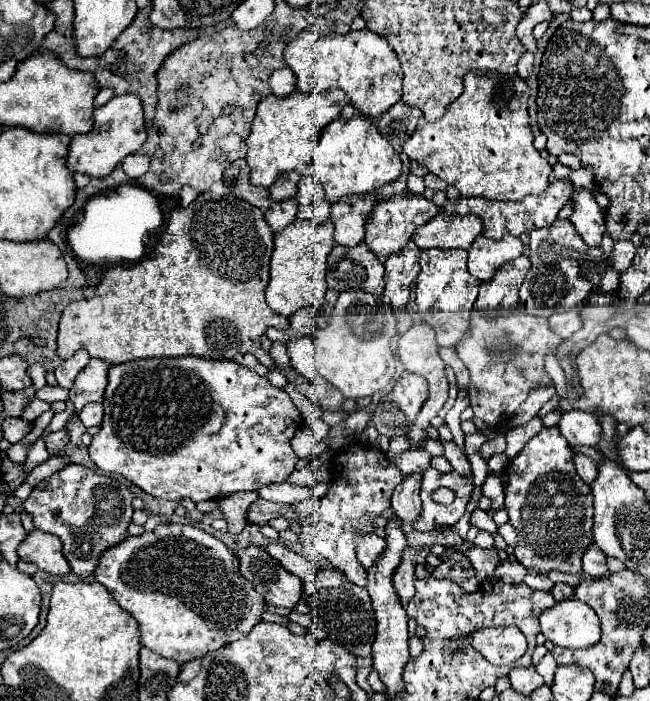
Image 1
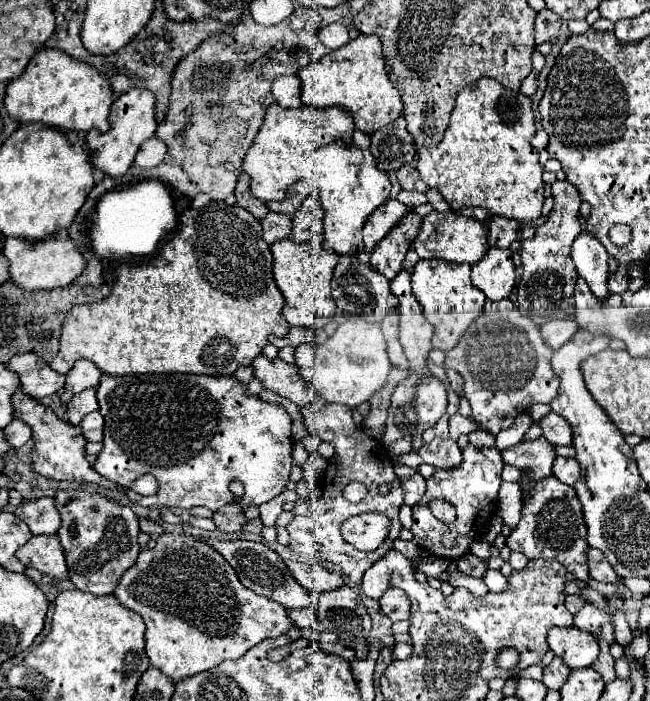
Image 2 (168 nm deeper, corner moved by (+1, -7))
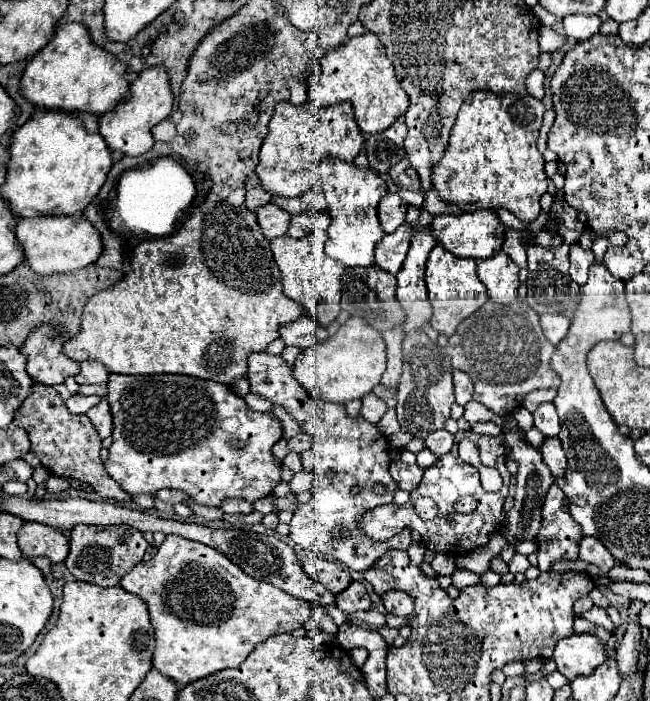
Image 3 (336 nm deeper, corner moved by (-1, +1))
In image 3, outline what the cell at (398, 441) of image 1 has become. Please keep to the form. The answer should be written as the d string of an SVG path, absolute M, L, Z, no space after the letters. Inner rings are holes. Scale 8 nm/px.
M437 430L437 432L431 432L427 438L425 438L425 446L435 454L435 456L443 456L447 454L455 444L455 436L449 434L447 430Z

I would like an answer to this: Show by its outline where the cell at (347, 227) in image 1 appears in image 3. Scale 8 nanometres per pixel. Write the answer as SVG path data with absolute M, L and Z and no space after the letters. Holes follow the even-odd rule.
M385 194L379 202L379 220L385 232L395 232L407 214L407 204L399 198L399 194Z

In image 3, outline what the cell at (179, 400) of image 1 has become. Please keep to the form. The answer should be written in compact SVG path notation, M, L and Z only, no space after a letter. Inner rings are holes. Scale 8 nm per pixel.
M109 374L107 402L113 414L113 444L109 458L103 462L107 474L131 496L155 494L161 488L183 490L195 502L219 506L225 498L245 498L257 502L273 492L281 482L281 468L273 462L271 448L281 440L281 424L273 414L261 414L247 408L227 384L199 380L193 376L155 374L155 376L121 376Z

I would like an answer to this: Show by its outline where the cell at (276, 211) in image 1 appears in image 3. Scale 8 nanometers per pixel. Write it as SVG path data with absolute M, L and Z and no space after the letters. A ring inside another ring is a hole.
M267 204L267 206L257 208L255 216L257 216L257 222L259 222L259 226L263 230L263 236L267 240L287 234L287 228L289 228L289 222L291 222L291 214L281 210L281 208L277 208L275 204Z

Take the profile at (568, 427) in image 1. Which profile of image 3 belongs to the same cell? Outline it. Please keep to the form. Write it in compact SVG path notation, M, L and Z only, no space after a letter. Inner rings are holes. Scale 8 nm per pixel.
M553 402L541 404L541 406L533 412L533 420L535 420L535 428L537 428L543 436L557 436L559 430L561 430Z

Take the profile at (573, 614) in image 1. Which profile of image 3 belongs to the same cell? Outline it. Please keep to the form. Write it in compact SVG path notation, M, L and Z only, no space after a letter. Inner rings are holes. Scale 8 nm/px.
M573 634L571 638L559 640L553 660L557 670L571 682L577 676L589 676L593 668L607 660L609 644L601 644L591 634Z

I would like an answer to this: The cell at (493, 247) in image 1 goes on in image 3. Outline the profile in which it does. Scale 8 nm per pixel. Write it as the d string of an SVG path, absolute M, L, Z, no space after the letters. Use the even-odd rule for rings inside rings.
M503 252L489 260L477 260L479 280L487 286L489 298L493 302L509 304L517 298L519 288L519 268Z

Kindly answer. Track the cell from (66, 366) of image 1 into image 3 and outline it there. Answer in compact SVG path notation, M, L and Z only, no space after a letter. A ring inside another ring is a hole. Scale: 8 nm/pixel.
M89 360L89 362L81 362L81 378L87 384L107 384L109 372L105 372L105 366L101 362Z

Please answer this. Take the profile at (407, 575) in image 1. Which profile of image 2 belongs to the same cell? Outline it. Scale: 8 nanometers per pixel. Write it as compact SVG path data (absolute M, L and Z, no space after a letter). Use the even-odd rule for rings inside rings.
M389 588L381 598L381 610L385 612L385 616L391 620L391 622L397 622L397 620L409 620L409 598L407 594L401 590L401 588Z

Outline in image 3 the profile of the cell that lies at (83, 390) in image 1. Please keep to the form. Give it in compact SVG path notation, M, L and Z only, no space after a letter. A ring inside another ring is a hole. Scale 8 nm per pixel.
M71 396L65 404L69 408L69 412L73 414L85 414L89 408L93 408L95 404L101 402L101 396Z

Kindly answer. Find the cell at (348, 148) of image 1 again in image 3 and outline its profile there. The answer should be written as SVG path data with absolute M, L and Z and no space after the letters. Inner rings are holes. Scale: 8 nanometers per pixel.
M339 158L321 160L319 178L329 206L327 212L331 216L331 224L327 228L329 240L325 244L325 254L351 268L373 266L375 246L385 234L377 216L377 204L387 194L385 180L369 168L355 168L355 164L347 164Z

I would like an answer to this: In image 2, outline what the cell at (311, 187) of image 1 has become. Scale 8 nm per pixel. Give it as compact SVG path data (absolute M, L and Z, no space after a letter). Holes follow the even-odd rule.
M313 192L311 196L307 196L307 200L303 200L299 212L295 212L293 216L291 240L305 242L321 232L323 232L323 208L319 204L317 192Z

